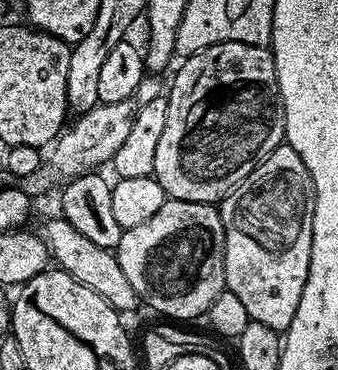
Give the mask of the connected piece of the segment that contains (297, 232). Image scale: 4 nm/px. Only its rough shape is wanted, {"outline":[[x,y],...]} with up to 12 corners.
{"outline":[[281,142],[218,204],[224,287],[281,334],[315,201]]}

